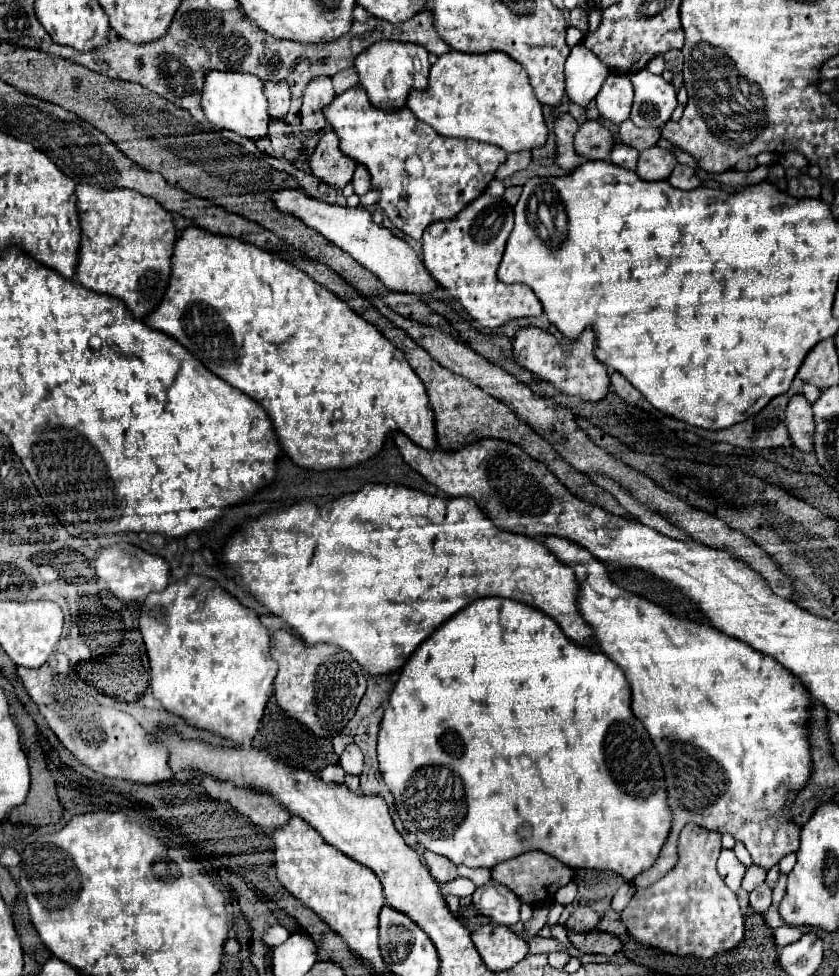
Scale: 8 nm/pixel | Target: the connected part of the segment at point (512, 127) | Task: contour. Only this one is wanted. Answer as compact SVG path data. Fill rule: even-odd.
M450 50L432 64L428 90L412 90L406 106L438 134L472 138L502 146L506 152L532 150L546 142L542 106L536 100L528 74L508 54L462 54Z

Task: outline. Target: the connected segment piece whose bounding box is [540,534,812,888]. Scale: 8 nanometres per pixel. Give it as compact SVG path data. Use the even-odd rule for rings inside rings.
M550 534L540 540L562 564L574 570L580 588L576 596L580 616L592 628L598 648L624 670L632 690L632 714L650 734L658 758L662 760L674 826L662 846L662 854L650 870L634 878L634 886L654 884L676 864L676 840L686 822L696 822L708 830L720 830L722 834L728 832L736 840L742 840L754 864L762 868L772 868L782 856L796 852L800 826L790 822L786 800L806 784L812 770L804 728L808 720L806 688L774 658L762 656L762 652L754 650L750 644L710 624L674 618L674 614L666 614L662 606L654 606L654 602L646 602L646 598L622 590L610 578L604 562L582 550L582 546L574 546L568 538L554 538Z

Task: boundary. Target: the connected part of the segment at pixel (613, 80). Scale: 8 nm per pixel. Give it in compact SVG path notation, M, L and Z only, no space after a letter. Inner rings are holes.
M626 74L608 76L600 92L596 94L596 108L602 118L612 124L622 124L630 116L634 90Z

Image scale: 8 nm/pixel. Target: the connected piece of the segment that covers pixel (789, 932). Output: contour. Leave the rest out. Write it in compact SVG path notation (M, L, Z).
M780 926L774 930L774 938L776 938L776 944L778 946L786 946L786 944L792 944L796 940L800 940L802 932L796 928L796 926Z

